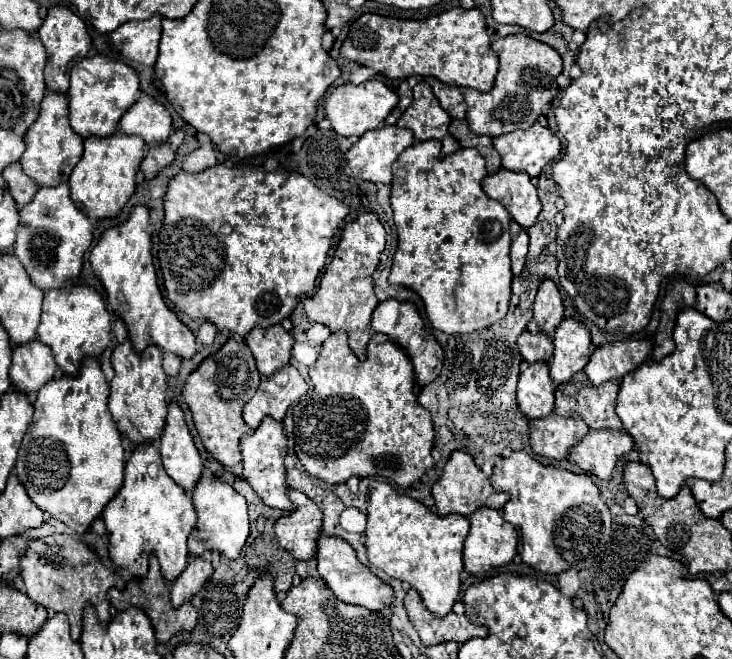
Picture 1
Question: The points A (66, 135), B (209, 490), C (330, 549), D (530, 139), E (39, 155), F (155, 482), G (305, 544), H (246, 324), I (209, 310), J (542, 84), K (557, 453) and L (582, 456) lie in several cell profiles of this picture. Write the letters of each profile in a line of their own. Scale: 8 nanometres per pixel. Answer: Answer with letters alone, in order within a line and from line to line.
A E
B
C
D
F
G
H I
J
K
L

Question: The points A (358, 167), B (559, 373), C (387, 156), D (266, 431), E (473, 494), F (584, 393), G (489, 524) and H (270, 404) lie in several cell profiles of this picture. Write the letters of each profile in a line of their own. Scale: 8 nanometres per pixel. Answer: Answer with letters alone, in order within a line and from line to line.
A C
B
D
E
F
G
H

